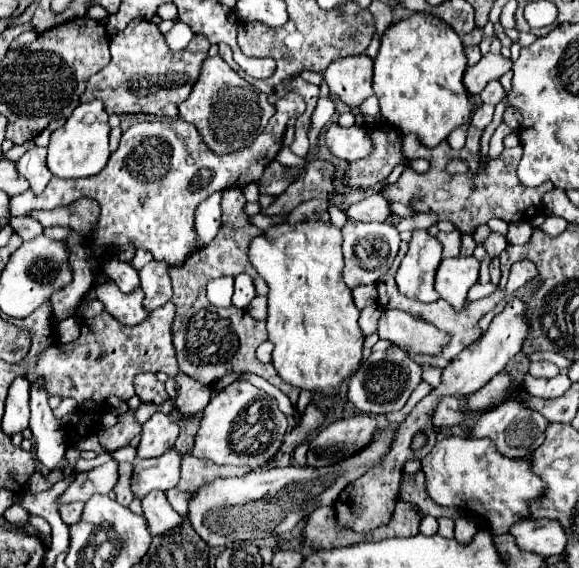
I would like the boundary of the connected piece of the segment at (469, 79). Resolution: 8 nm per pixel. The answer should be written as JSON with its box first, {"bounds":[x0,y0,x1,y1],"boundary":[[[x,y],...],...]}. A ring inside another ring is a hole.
{"bounds":[463,54,511,94],"boundary":[[[485,54],[475,66],[467,68],[463,74],[463,84],[467,86],[469,94],[479,94],[487,82],[501,78],[509,68],[511,68],[511,60],[503,58],[501,54]]]}

